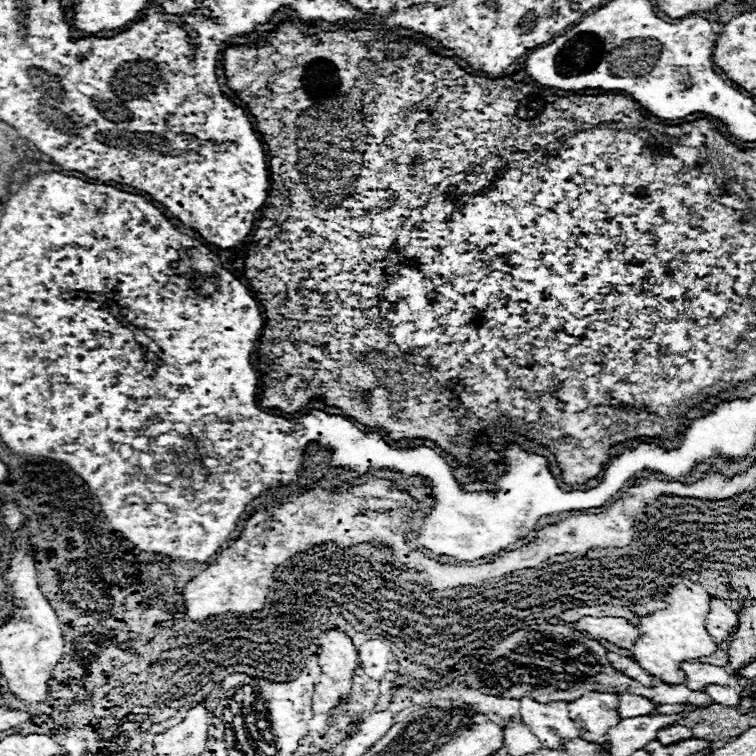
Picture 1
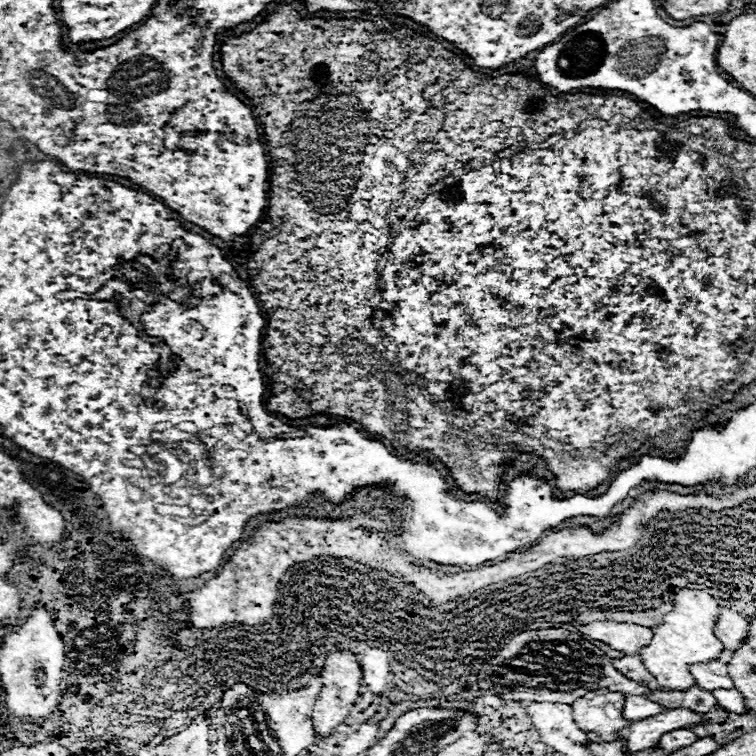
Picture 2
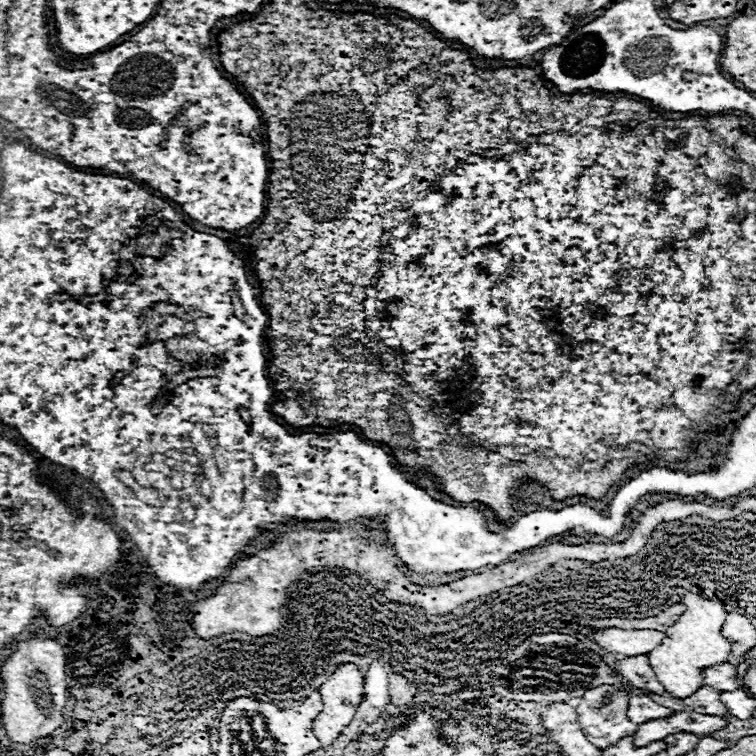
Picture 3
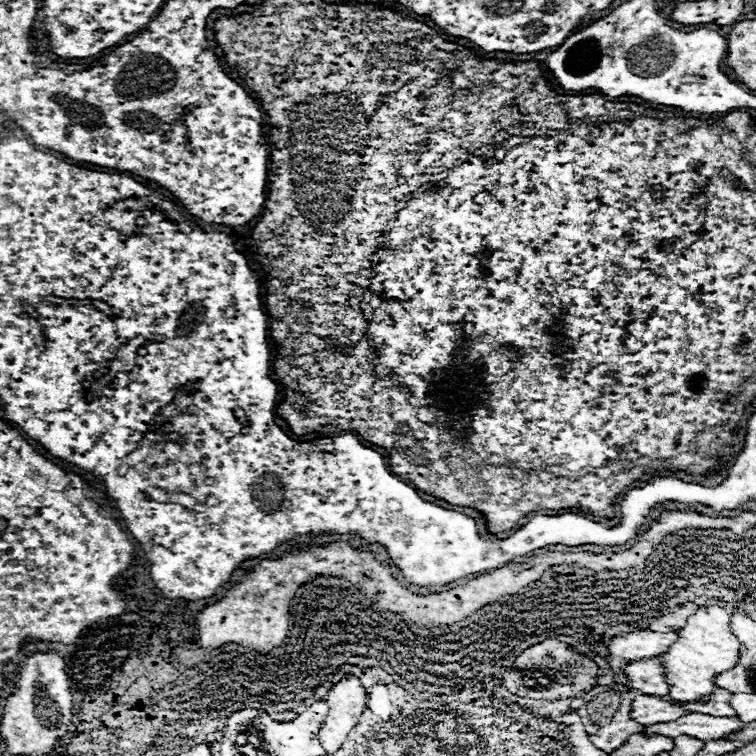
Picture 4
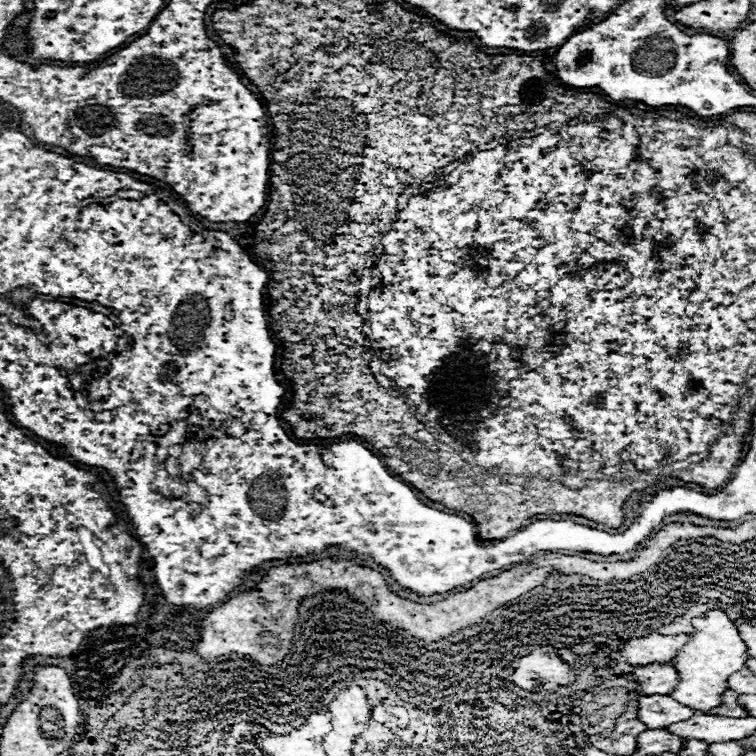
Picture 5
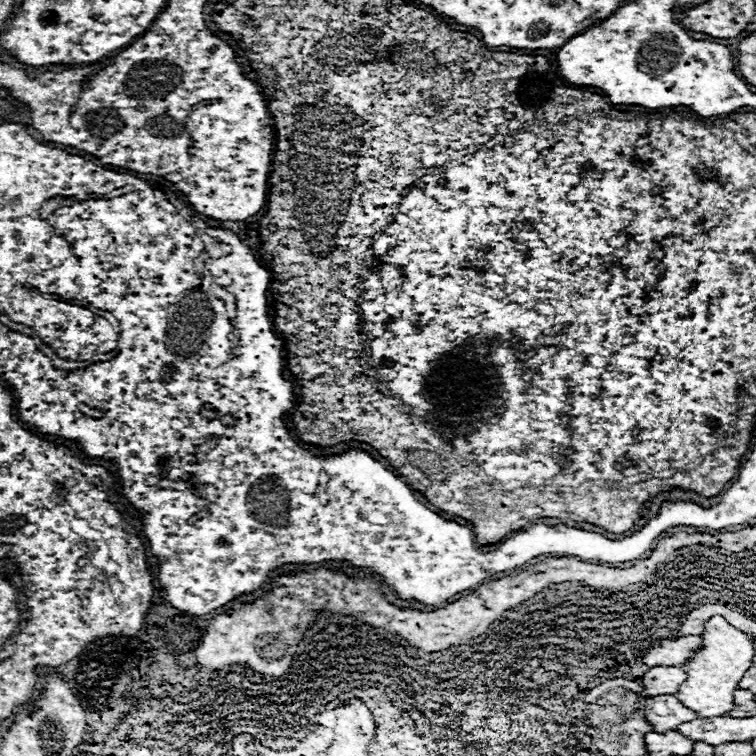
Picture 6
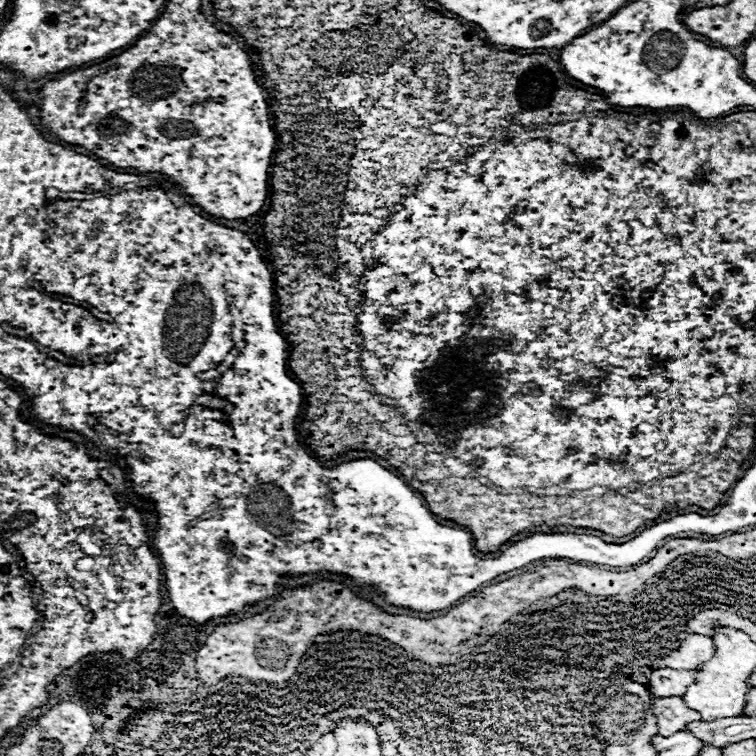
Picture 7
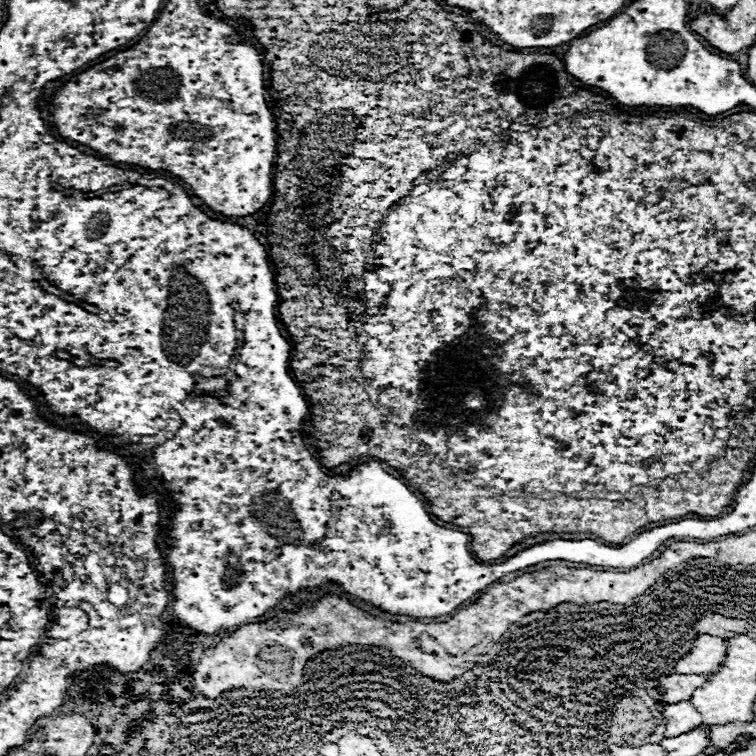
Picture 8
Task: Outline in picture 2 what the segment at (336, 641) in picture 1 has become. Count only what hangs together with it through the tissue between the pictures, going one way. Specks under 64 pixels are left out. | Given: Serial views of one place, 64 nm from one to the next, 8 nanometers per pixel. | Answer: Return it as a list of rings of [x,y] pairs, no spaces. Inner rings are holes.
[[[330,652],[324,672],[322,672],[322,690],[320,690],[320,696],[316,700],[314,714],[312,714],[312,724],[314,724],[316,734],[322,734],[322,736],[332,734],[336,726],[346,720],[352,706],[356,704],[360,686],[362,686],[362,670],[354,654],[352,652]]]

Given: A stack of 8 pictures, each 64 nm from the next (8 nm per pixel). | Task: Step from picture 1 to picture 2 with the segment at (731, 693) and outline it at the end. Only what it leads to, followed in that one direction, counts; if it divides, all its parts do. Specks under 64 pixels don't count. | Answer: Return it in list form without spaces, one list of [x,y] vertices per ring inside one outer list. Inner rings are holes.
[[[732,688],[732,690],[716,690],[716,692],[712,692],[714,696],[716,696],[716,700],[718,700],[718,704],[722,706],[722,708],[726,708],[726,710],[730,710],[730,712],[734,712],[734,714],[746,714],[748,712],[748,708],[746,708],[746,700],[744,700],[744,696],[736,690],[736,688]]]

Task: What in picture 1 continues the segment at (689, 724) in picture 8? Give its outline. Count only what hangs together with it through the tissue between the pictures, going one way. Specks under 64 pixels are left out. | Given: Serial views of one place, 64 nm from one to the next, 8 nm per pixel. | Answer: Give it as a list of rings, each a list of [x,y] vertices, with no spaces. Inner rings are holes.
[[[620,694],[620,716],[624,716],[624,718],[636,718],[636,716],[652,714],[654,708],[656,708],[656,704],[644,696]]]

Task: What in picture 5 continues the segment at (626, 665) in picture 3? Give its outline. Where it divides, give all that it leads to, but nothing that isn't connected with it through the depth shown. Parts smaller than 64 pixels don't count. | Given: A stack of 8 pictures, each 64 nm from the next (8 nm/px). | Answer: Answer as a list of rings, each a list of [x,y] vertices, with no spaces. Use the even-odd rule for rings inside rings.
[[[670,664],[638,666],[634,674],[636,674],[636,682],[640,684],[640,694],[652,694],[652,692],[672,694],[678,682],[676,668]]]

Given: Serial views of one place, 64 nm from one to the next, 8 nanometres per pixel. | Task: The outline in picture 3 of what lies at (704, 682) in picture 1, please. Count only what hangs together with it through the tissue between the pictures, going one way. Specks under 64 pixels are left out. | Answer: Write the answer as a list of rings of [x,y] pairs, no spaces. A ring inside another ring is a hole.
[[[722,664],[722,666],[716,666],[712,670],[706,670],[704,672],[704,682],[712,688],[718,688],[722,692],[732,692],[732,690],[738,690],[740,684],[736,680],[736,666],[732,664]]]

